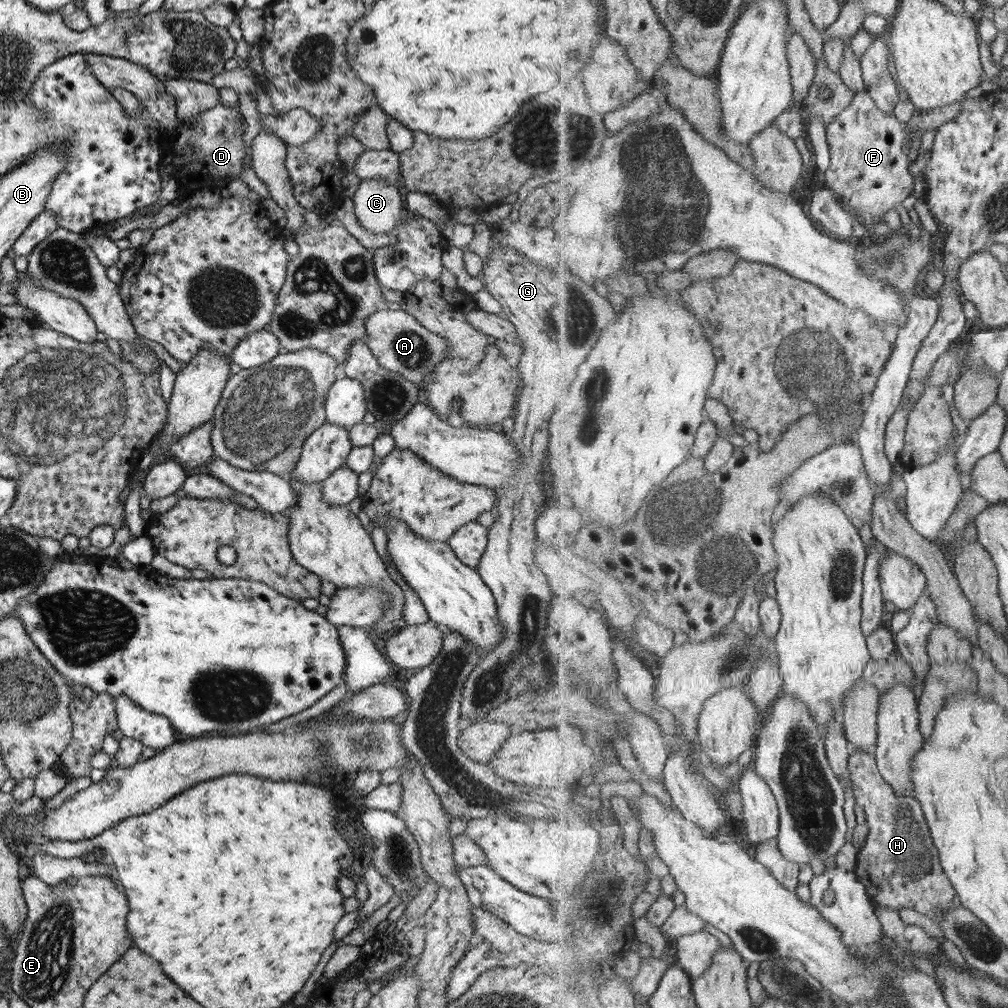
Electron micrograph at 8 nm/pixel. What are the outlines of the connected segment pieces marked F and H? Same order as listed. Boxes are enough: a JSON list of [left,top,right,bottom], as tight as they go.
[[824,95,915,224],[848,750,957,919]]

